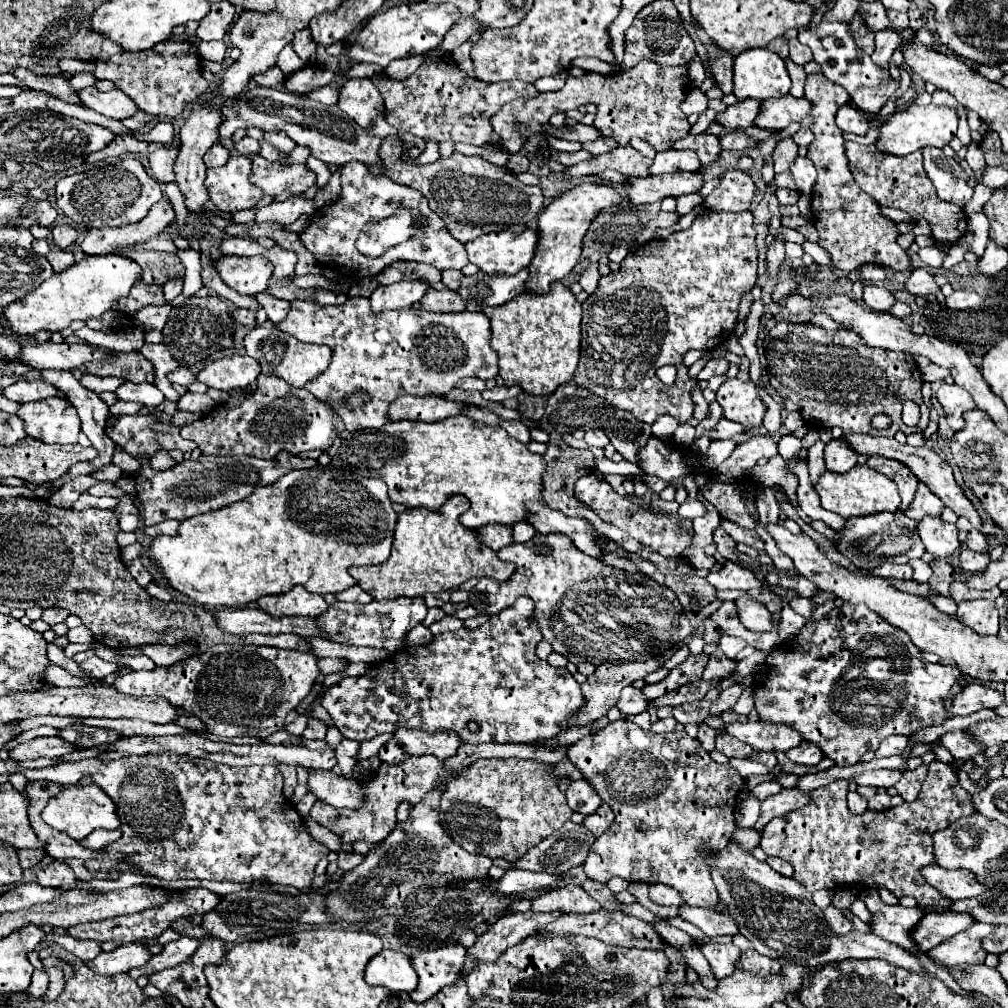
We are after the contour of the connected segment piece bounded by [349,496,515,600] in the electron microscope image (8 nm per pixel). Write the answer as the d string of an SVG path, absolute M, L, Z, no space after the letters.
M451 496L437 512L425 508L413 508L399 514L395 540L389 560L377 566L351 566L349 574L357 584L373 596L373 600L395 600L401 596L425 596L427 592L443 592L459 588L469 578L495 578L509 580L515 572L515 564L499 560L499 556L481 544L475 530L461 526L459 516L469 506L467 498Z

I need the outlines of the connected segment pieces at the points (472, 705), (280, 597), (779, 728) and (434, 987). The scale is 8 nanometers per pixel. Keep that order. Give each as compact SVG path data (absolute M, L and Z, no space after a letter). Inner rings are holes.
M523 596L513 606L491 616L483 626L469 630L459 628L435 636L427 646L409 646L397 650L385 662L377 662L365 676L343 678L323 696L323 708L333 718L343 738L363 742L383 732L397 732L399 728L439 732L451 730L459 734L463 744L483 742L539 742L557 736L567 728L567 716L579 712L583 706L583 694L579 684L565 668L553 668L547 660L537 658L535 648L541 642L539 626L533 618L533 602Z
M293 586L289 592L277 594L277 596L263 596L257 600L257 604L263 612L267 612L269 616L277 616L277 618L281 616L317 618L329 608L323 596L311 594L303 586Z
M729 722L721 732L749 744L753 750L761 752L787 752L801 744L801 736L783 724L767 722Z
M451 944L439 950L413 954L411 962L419 976L419 984L413 992L409 992L409 998L413 1002L425 1002L441 988L453 984L465 964L465 952L467 950L463 946Z

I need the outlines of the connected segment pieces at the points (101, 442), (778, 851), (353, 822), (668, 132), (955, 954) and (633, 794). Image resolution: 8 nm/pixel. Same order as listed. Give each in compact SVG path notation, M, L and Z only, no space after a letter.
M43 370L43 378L49 384L55 384L63 394L67 394L69 402L77 408L81 418L81 430L91 440L91 446L97 448L97 458L91 460L95 468L103 468L111 462L115 442L105 434L105 422L109 418L109 406L91 390L83 388L79 380L73 378L71 372L63 370Z
M931 762L919 798L885 812L867 810L861 816L851 814L847 805L848 792L849 781L845 779L813 790L807 806L775 818L765 826L759 846L767 856L787 860L795 870L793 878L809 892L823 888L839 890L843 886L859 888L859 884L863 888L885 886L897 898L913 896L921 908L931 906L935 910L947 910L951 900L931 888L921 878L919 868L933 864L931 836L957 818L975 812L969 792L957 782L955 770L945 762Z
M435 756L409 758L407 762L397 764L397 766L381 764L379 770L375 772L375 778L371 778L369 782L363 784L363 790L367 792L367 800L365 800L363 808L359 808L359 810L339 810L339 808L327 806L325 802L317 800L313 804L309 816L317 824L335 832L343 842L353 844L357 840L365 840L365 842L377 844L377 842L383 842L387 838L387 834L395 828L395 810L397 810L399 802L407 800L409 804L417 804L433 788L435 780L439 780L441 784L447 784L449 778L457 778L457 776L445 772L443 762Z
M641 60L633 70L621 72L617 76L601 76L595 72L589 72L587 76L573 78L569 76L565 86L553 94L541 92L535 98L519 98L509 104L505 104L493 118L491 124L495 132L503 138L503 148L511 154L521 150L523 142L527 138L521 138L515 130L517 124L525 124L533 130L533 134L539 134L541 126L549 122L551 114L565 112L579 108L583 104L595 104L597 114L593 126L599 130L599 136L603 138L615 138L619 146L627 146L633 136L639 136L641 140L647 140L657 152L669 150L675 140L689 134L691 124L687 122L687 116L679 110L681 100L685 98L689 86L687 78L687 66L659 66L651 60Z
M979 924L969 926L967 930L959 932L955 938L949 938L947 942L941 942L939 946L931 948L927 954L931 954L931 960L943 968L959 966L959 964L983 964L985 952L981 948L981 940L993 932L995 926L991 924Z
M627 720L611 722L611 724L607 724L603 730L595 732L593 736L589 734L589 736L581 738L579 742L571 744L571 746L567 748L567 758L581 770L583 778L585 778L587 782L591 782L591 786L595 788L595 792L599 794L599 798L601 798L605 804L609 804L609 808L611 808L613 814L615 814L613 824L595 840L595 846L591 846L589 856L587 856L587 862L583 862L585 874L587 874L591 880L597 880L597 882L603 882L603 884L607 884L607 882L609 882L611 878L615 878L615 876L619 876L619 878L623 878L623 880L627 880L627 882L647 882L647 884L657 884L657 882L661 882L661 884L667 884L667 886L677 888L677 890L683 894L683 900L685 900L687 904L691 904L691 906L715 908L717 902L719 902L717 890L715 890L715 884L713 884L713 880L711 880L709 866L707 866L705 860L699 856L697 848L699 848L701 844L709 844L711 848L723 848L723 846L727 846L727 842L731 840L731 834L733 834L735 828L737 828L737 826L735 826L735 816L733 816L733 812L735 812L735 806L737 806L739 792L741 792L743 786L745 786L745 780L739 776L739 772L737 772L731 764L719 764L719 762L715 762L715 760L703 750L703 746L699 746L699 740L691 738L687 732L675 732L675 730L673 730L673 732L667 732L667 734L655 734L655 732L651 732L651 730L641 730L639 726L635 726L633 722L627 722Z

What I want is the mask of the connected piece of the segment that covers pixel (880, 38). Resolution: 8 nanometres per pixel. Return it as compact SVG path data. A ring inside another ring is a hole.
M883 30L875 34L875 52L871 54L871 60L877 66L883 66L885 70L889 70L891 64L891 56L897 50L897 46L901 44L901 36L897 30Z

